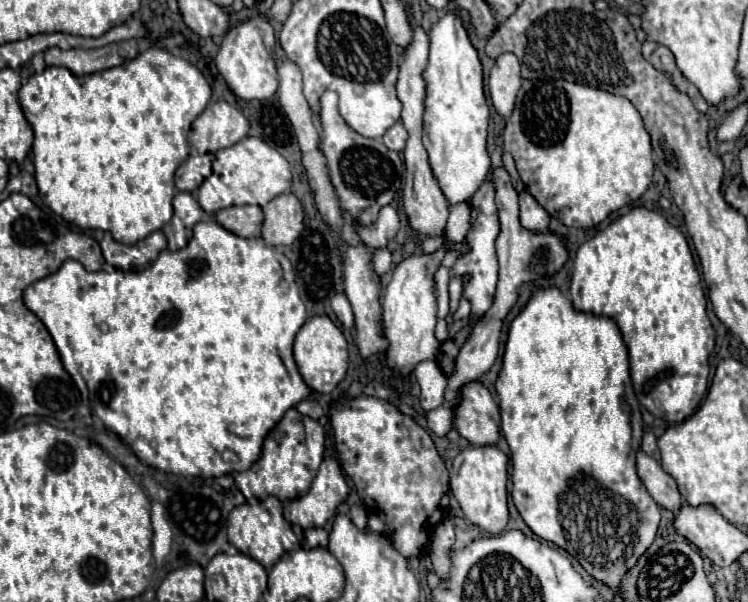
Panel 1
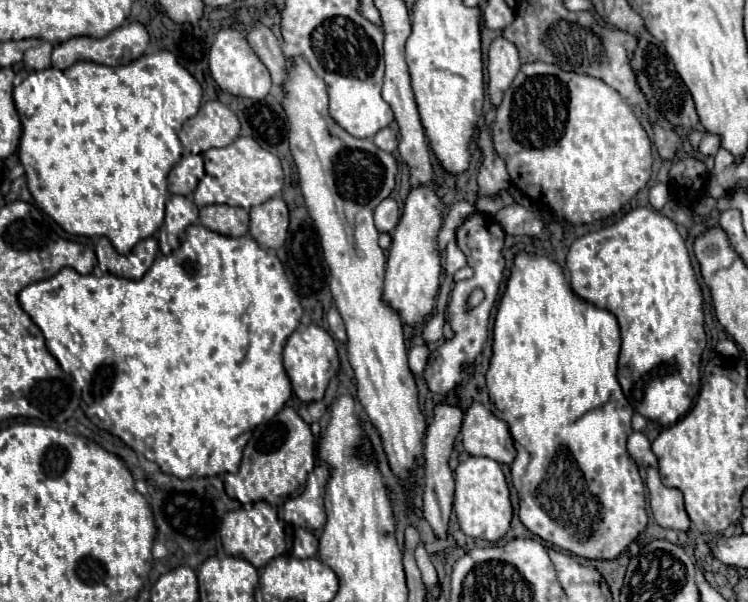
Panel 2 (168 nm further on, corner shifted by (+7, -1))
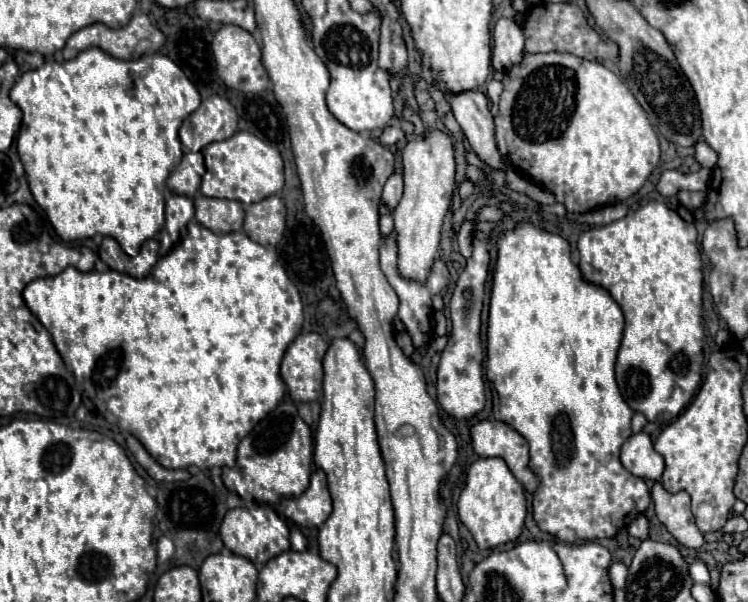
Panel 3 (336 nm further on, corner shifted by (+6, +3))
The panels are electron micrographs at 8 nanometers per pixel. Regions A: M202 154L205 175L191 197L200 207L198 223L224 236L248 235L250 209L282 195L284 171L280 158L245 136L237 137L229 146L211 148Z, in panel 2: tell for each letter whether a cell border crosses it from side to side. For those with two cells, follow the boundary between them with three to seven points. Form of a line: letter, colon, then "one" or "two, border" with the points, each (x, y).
A: two, border (200, 207), (213, 203), (225, 203), (227, 205), (243, 207), (249, 211)

